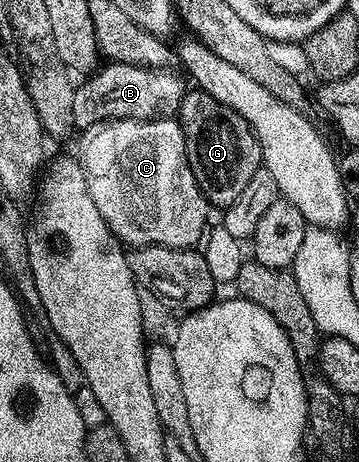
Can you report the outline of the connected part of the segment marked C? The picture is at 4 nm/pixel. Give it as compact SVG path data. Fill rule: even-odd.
M176 118L171 119L108 119L102 123L96 123L90 127L84 128L80 132L81 140L77 143L76 158L81 161L83 177L87 177L87 189L91 193L91 201L95 201L95 209L103 213L107 225L113 231L114 235L121 240L122 244L130 248L147 247L150 245L160 245L162 247L184 247L192 248L194 245L202 242L203 236L207 231L207 224L210 222L209 214L211 208L204 193L199 189L195 177L191 173L191 165L185 156L185 138L180 122Z

